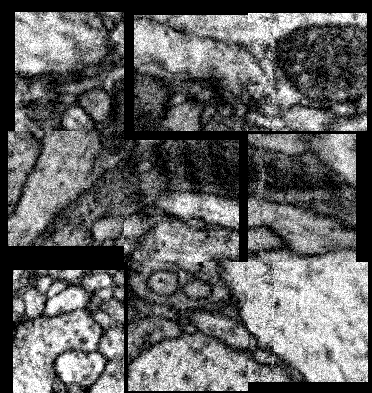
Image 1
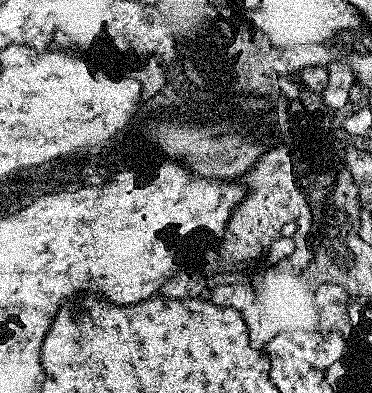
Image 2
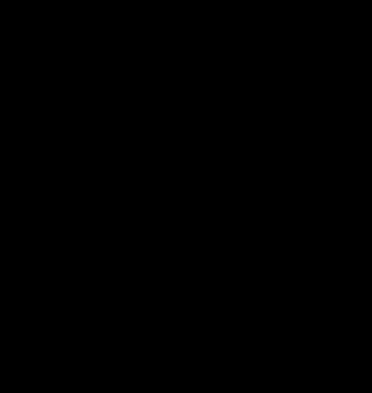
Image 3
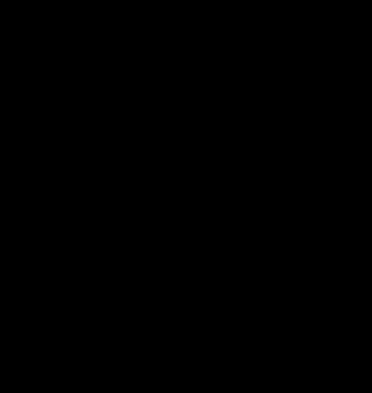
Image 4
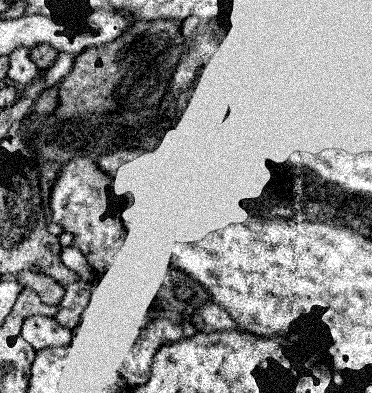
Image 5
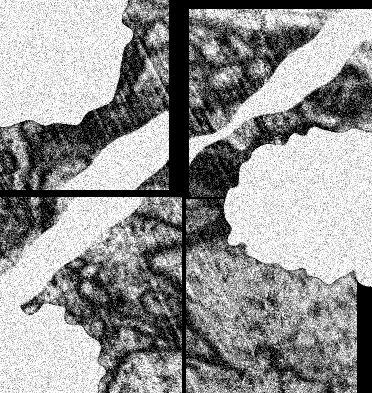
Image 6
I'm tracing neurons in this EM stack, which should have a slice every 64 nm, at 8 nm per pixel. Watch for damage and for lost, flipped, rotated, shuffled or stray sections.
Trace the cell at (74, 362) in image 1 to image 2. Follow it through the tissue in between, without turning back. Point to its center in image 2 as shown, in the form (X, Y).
(321, 351)

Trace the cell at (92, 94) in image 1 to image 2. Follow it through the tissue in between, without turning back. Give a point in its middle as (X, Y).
(316, 78)

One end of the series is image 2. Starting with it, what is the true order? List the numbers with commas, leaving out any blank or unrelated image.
2, 5, 6, 1

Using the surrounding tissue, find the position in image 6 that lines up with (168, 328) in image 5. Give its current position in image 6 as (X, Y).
(135, 332)

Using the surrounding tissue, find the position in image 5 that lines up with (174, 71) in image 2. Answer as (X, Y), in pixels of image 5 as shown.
(181, 82)

